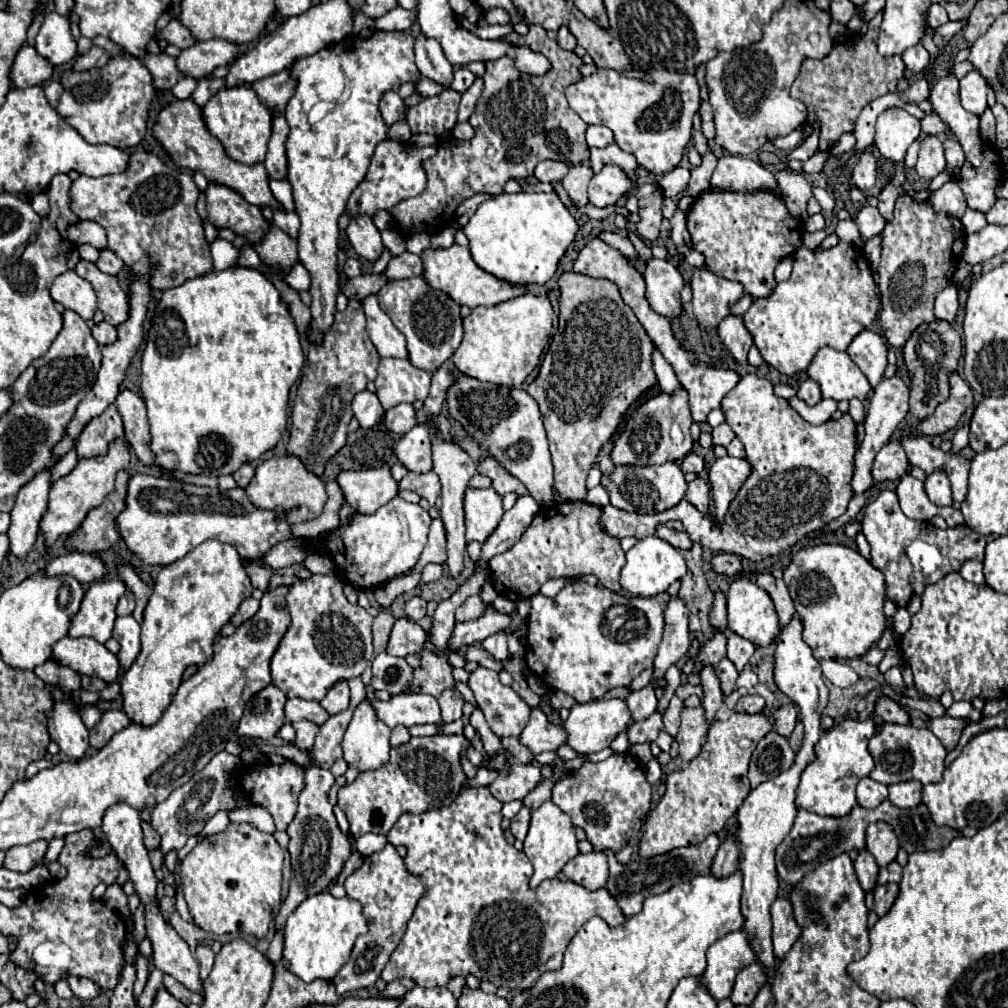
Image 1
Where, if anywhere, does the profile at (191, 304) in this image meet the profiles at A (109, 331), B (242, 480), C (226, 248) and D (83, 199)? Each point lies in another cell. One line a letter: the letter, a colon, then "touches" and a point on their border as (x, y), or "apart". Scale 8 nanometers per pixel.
A: apart
B: touches (243, 464)
C: touches (225, 268)
D: touches (187, 280)

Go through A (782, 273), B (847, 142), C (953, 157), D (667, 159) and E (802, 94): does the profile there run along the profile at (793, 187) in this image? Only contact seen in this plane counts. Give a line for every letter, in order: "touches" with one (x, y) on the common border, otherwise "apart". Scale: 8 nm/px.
A: apart
B: apart
C: apart
D: apart
E: apart

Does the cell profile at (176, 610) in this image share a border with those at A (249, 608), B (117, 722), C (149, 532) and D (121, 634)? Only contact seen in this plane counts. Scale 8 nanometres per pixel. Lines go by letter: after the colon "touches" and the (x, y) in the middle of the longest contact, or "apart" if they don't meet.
A: touches (239, 606)
B: touches (126, 716)
C: touches (203, 542)
D: touches (139, 652)

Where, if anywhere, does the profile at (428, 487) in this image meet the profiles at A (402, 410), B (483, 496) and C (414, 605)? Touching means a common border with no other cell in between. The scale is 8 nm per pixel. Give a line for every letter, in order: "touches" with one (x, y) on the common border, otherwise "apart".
A: apart
B: apart
C: apart

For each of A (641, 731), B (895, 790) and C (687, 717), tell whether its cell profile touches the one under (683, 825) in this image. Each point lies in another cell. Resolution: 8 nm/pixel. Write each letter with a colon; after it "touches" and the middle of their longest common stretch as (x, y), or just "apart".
A: apart
B: apart
C: touches (701, 746)

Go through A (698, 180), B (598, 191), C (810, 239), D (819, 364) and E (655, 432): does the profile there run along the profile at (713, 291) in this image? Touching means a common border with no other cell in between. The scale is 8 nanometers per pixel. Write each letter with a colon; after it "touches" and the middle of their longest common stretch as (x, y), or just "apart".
A: apart
B: apart
C: apart
D: apart
E: apart

